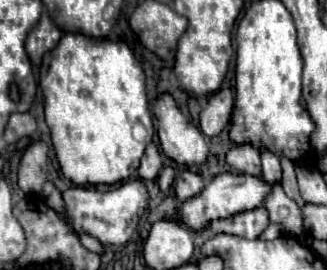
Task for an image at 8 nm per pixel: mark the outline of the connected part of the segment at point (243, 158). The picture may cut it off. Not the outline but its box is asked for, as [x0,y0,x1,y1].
[226,145,262,175]

